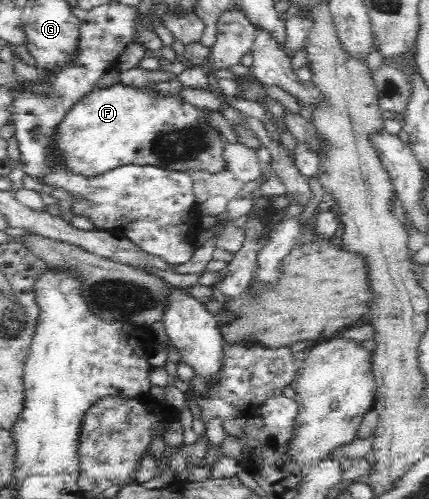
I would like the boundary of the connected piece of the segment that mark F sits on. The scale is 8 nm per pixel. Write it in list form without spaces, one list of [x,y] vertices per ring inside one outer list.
[[[118,82],[115,85],[89,92],[74,103],[57,124],[51,137],[51,151],[54,163],[71,176],[83,176],[87,180],[104,175],[125,165],[153,165],[174,171],[197,170],[211,174],[227,170],[223,160],[223,141],[219,132],[211,126],[205,112],[187,103],[181,97],[156,97],[144,89],[130,87]]]

